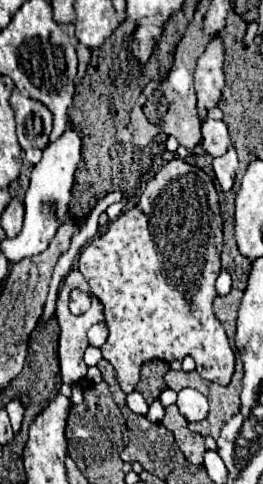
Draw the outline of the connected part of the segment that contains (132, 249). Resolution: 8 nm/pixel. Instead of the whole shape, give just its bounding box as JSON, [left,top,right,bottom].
[79,163,235,393]

